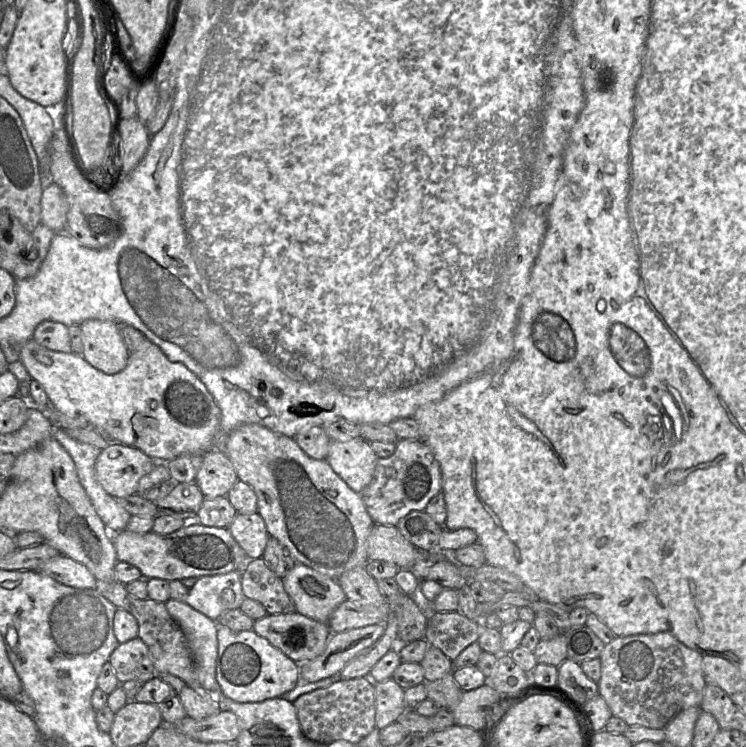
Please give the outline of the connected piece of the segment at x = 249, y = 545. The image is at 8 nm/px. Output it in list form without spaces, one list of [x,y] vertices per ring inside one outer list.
[[[237,513],[228,530],[245,551],[249,560],[261,558],[269,534],[263,518],[257,513]]]

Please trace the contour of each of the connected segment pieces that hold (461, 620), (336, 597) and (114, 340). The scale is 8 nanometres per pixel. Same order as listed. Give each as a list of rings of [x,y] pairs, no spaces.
[[[434,611],[428,616],[423,639],[453,661],[467,646],[478,640],[480,631],[480,621],[470,620],[458,611]]]
[[[297,563],[283,577],[284,589],[293,600],[296,612],[321,623],[328,623],[331,613],[346,600],[337,582],[314,569]]]
[[[87,320],[81,325],[83,358],[94,368],[114,375],[125,369],[128,351],[119,325],[113,321]]]

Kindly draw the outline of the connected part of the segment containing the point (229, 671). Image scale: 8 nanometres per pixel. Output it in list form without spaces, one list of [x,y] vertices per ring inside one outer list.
[[[218,625],[217,640],[216,679],[227,698],[240,703],[262,702],[281,697],[299,683],[299,664],[253,629],[235,632]]]

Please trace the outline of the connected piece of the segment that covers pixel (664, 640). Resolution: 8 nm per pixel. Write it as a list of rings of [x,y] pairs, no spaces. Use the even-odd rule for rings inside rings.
[[[668,632],[616,636],[605,644],[599,658],[599,694],[612,715],[628,725],[664,729],[681,711],[701,705],[707,684],[702,671],[703,656]]]

